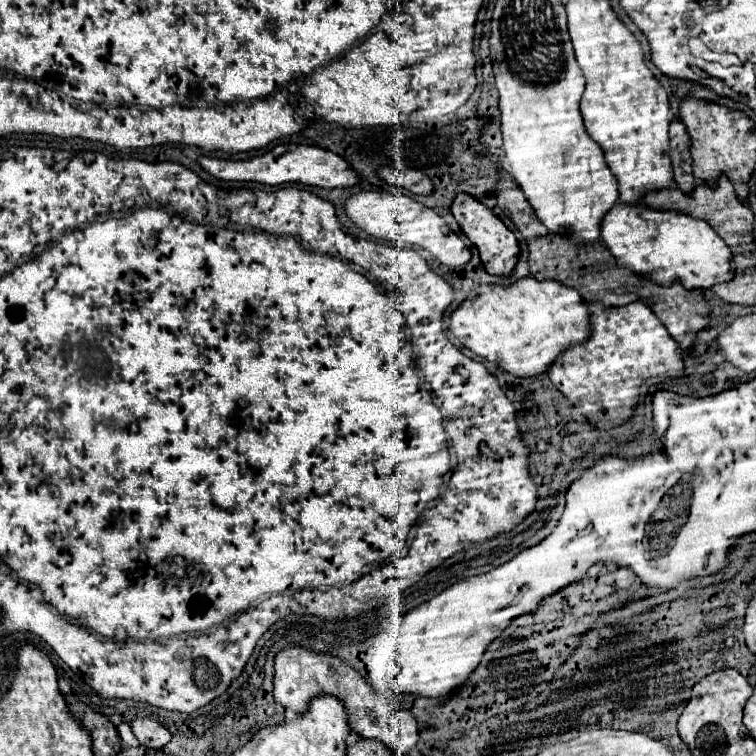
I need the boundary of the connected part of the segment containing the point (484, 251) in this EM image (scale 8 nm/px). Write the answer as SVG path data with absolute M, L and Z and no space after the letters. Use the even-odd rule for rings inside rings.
M459 194L455 198L451 212L455 220L459 222L461 230L465 232L465 236L477 246L485 270L493 276L511 276L517 266L517 256L519 256L519 242L513 236L513 232L487 206L483 206L481 202L477 202L473 196L467 196L467 194Z

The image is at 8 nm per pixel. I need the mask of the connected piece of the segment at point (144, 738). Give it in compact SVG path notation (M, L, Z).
M137 718L131 722L131 728L137 740L141 742L141 746L147 746L153 750L161 750L171 740L171 734L167 732L167 728L151 718Z

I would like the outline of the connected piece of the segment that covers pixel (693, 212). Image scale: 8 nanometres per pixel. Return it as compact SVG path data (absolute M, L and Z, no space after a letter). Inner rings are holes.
M725 176L719 178L717 188L711 188L707 184L699 184L695 188L693 196L685 196L675 186L671 186L669 190L649 192L643 198L643 204L649 206L649 208L653 208L653 210L675 210L679 214L701 218L731 246L731 250L739 250L739 254L745 254L747 250L755 252L755 248L753 248L753 212L745 204L739 202L733 184Z

